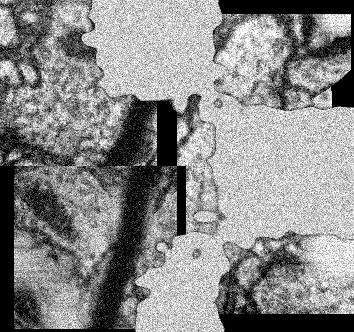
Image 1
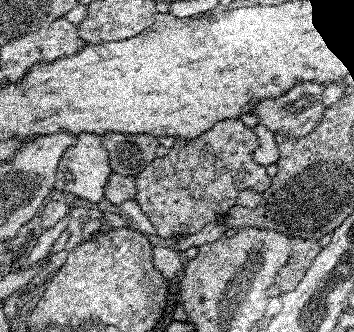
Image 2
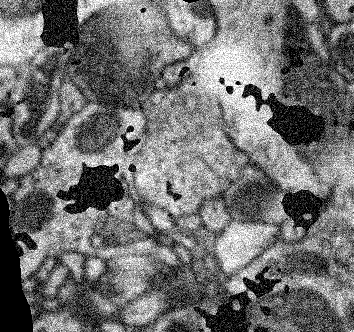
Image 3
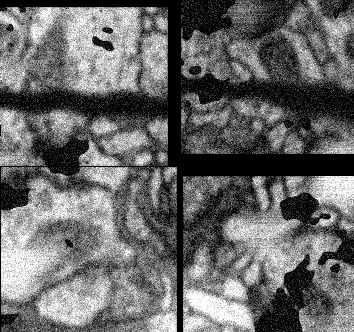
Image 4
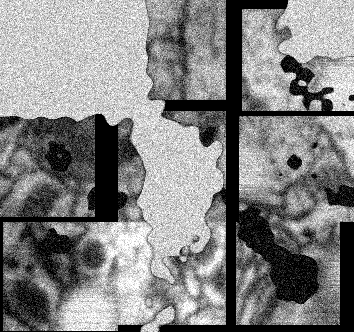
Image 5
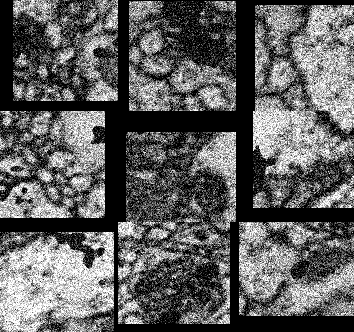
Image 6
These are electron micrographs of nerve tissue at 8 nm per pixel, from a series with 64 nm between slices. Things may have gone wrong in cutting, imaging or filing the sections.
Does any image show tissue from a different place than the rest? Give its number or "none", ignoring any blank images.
6

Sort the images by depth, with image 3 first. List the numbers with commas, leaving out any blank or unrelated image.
3, 4, 5, 2, 1

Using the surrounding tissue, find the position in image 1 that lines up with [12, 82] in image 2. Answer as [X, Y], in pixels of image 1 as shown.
[272, 87]

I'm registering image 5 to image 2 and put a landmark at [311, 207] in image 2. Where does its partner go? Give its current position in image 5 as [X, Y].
[60, 136]

